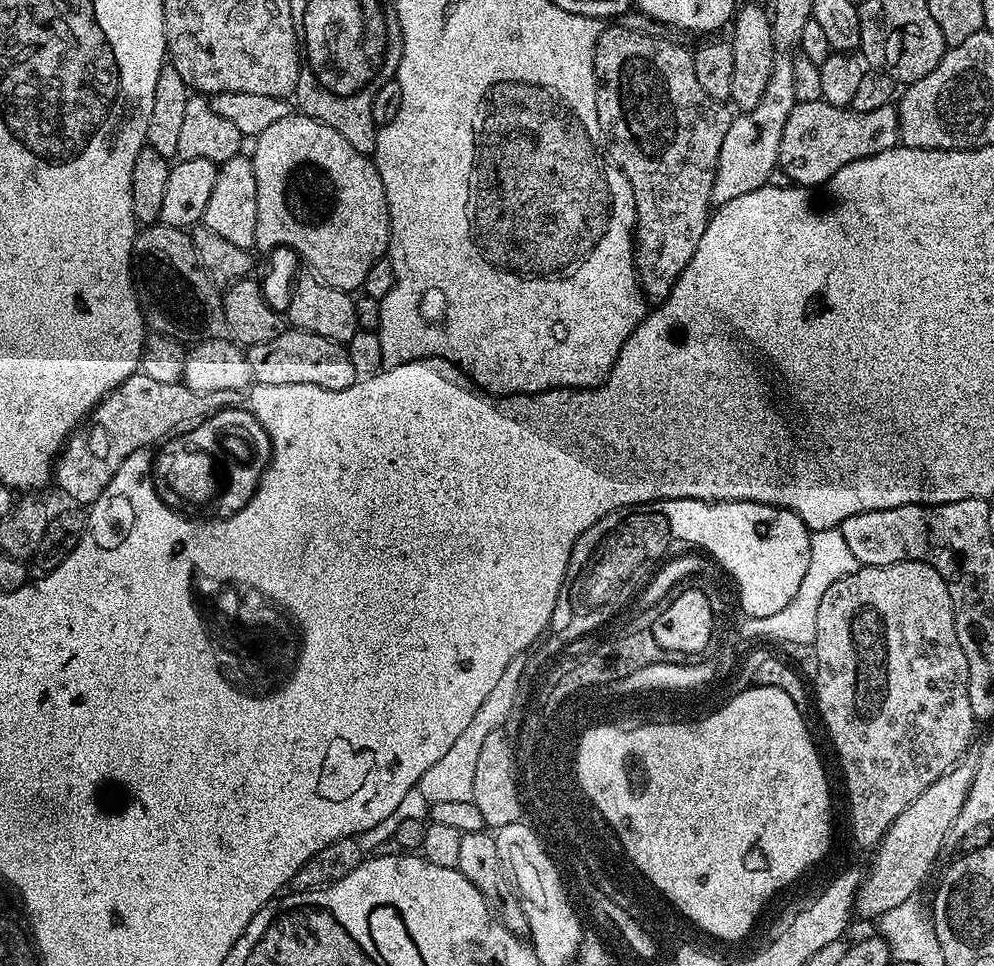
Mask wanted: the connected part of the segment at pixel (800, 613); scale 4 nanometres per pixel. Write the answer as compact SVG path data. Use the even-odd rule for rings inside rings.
M827 528L812 533L810 538L810 562L806 575L802 577L802 586L798 586L798 594L790 598L790 603L778 614L761 616L755 622L750 622L746 632L753 632L759 638L776 640L780 644L788 642L806 643L815 641L818 634L818 602L838 578L846 578L846 574L854 574L862 566L854 554L850 554L850 546L846 538L842 538L839 528Z

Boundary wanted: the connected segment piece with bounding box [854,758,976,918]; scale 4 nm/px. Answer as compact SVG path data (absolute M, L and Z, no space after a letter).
M965 758L952 767L934 786L926 786L898 818L888 828L888 833L880 839L875 849L876 857L872 860L872 869L860 881L856 890L854 912L859 916L879 918L886 910L894 910L894 906L913 899L917 895L920 883L928 876L928 871L936 864L940 851L948 844L950 826L954 826L954 818L962 810L962 802L966 802L966 794L970 790L970 782L974 782L975 763Z

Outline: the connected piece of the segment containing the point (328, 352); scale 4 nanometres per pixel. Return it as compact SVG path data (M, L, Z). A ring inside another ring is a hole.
M288 326L282 334L278 334L278 338L270 342L247 345L246 355L253 381L266 386L305 384L322 386L322 390L346 390L358 379L345 345L335 344L330 342L330 338L310 334L301 328Z

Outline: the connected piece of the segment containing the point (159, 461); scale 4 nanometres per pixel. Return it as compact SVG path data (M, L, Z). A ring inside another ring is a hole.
M233 406L203 417L184 434L184 444L172 438L161 443L155 453L152 483L156 486L156 493L165 502L171 501L171 496L185 496L188 500L208 500L217 496L211 514L216 518L232 516L242 510L242 506L246 506L256 493L256 487L260 485L262 474L272 458L266 430L262 430L251 412Z

